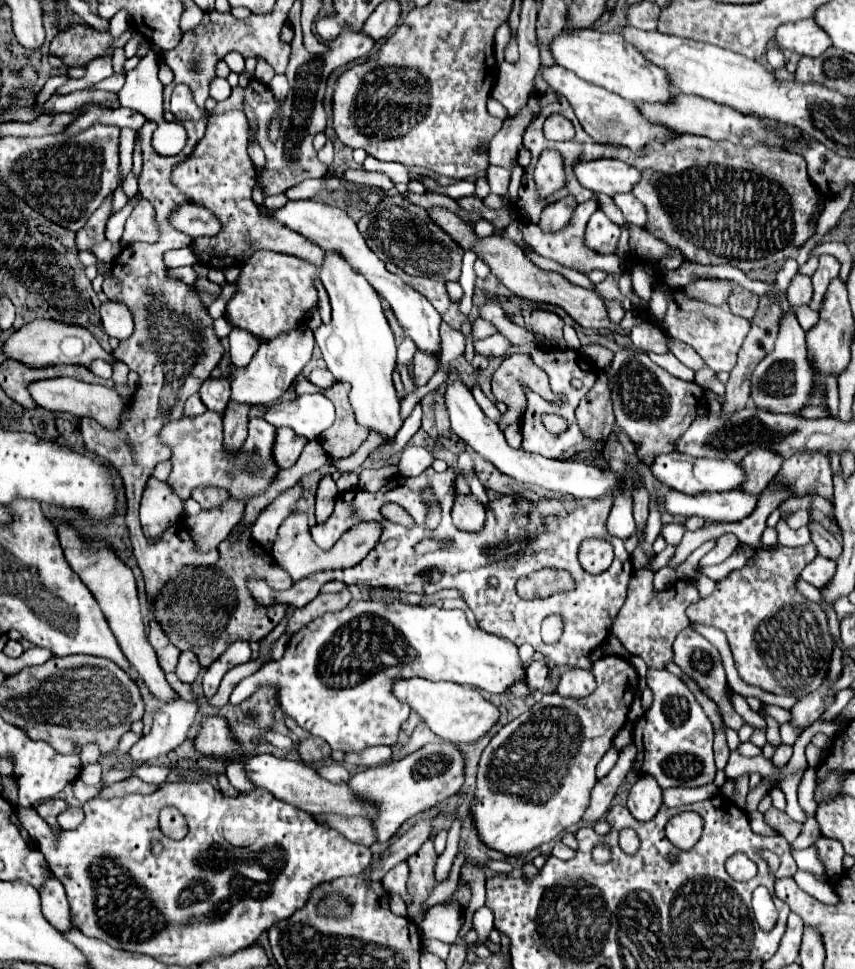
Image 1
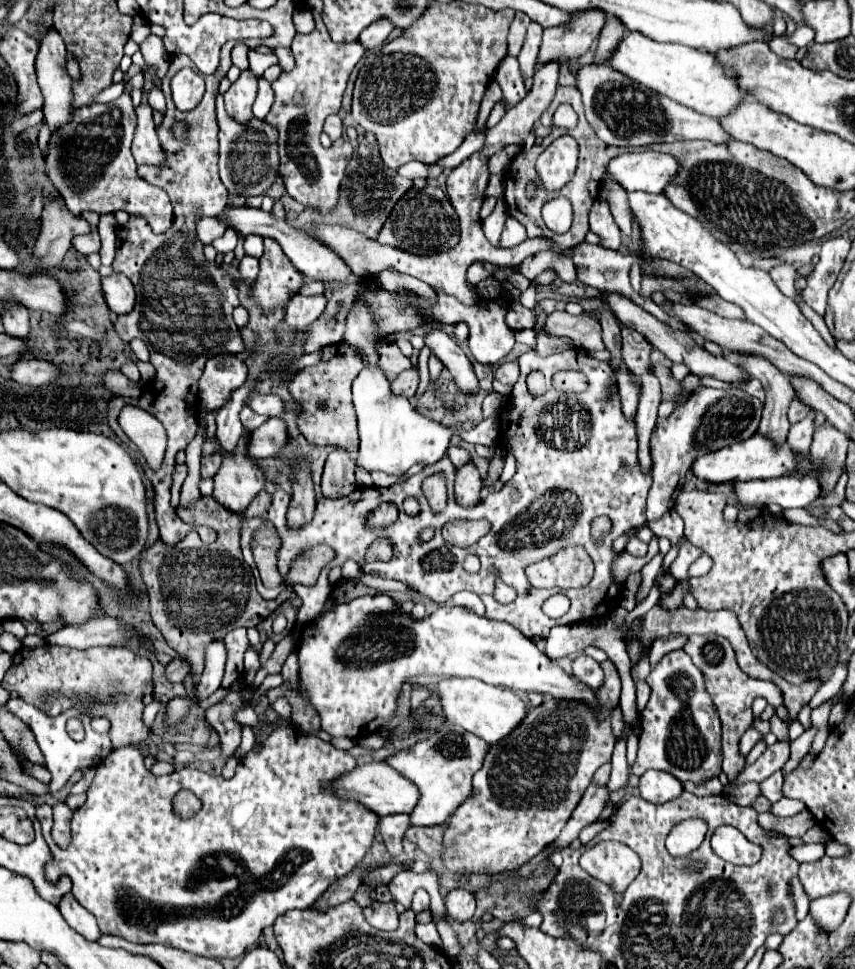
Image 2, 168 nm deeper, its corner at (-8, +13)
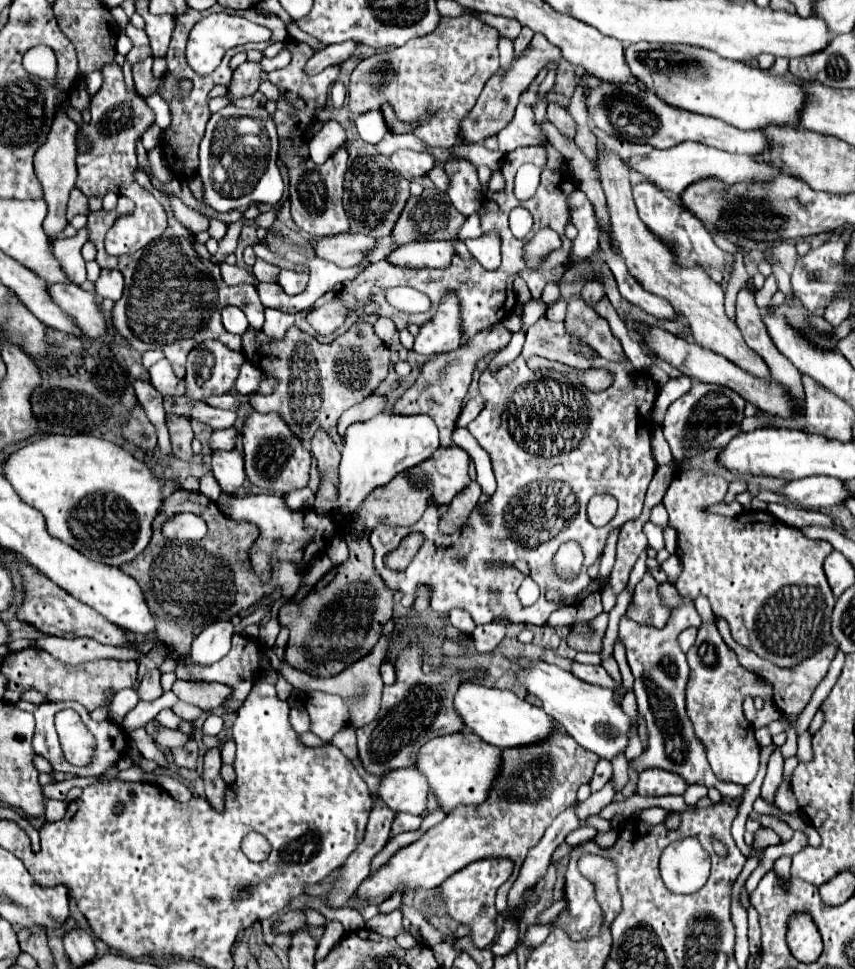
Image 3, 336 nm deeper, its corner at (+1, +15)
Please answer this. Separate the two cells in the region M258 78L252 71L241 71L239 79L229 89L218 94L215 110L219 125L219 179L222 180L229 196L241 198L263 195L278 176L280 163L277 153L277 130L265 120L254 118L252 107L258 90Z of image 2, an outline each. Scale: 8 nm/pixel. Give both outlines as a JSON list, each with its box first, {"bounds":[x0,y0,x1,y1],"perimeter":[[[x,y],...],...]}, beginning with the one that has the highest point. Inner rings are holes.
[{"bounds":[223,71,258,124],"perimeter":[[[241,71],[239,79],[231,83],[229,89],[223,93],[223,101],[227,114],[243,124],[248,124],[254,118],[252,107],[258,90],[258,78],[252,71]]]},{"bounds":[215,94,278,199],"perimeter":[[[223,94],[216,96],[215,110],[219,125],[219,179],[226,186],[229,196],[244,199],[265,194],[278,176],[277,130],[265,120],[252,118],[250,123],[243,124],[228,116]]]}]

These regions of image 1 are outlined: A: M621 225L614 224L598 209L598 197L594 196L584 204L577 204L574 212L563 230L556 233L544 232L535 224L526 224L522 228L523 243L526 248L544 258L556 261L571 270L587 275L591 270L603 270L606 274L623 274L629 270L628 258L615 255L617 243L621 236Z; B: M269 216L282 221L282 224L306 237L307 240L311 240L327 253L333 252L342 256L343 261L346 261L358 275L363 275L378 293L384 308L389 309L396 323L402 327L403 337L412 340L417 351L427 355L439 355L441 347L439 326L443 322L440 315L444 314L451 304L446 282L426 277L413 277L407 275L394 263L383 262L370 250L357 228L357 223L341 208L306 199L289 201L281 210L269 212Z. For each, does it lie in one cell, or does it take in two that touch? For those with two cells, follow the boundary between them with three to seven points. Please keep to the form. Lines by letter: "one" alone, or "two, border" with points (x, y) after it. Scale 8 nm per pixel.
A: two, border (599, 209), (588, 218), (584, 229), (584, 242), (592, 250), (601, 253), (614, 253)
B: two, border (385, 263), (385, 266), (391, 272), (419, 291), (441, 314)

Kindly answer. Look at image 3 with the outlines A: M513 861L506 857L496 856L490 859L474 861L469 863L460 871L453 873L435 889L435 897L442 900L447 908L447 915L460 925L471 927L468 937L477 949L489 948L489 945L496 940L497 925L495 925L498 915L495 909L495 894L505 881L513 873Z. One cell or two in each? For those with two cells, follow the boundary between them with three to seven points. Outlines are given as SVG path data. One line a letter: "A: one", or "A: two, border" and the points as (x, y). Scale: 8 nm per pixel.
A: one

